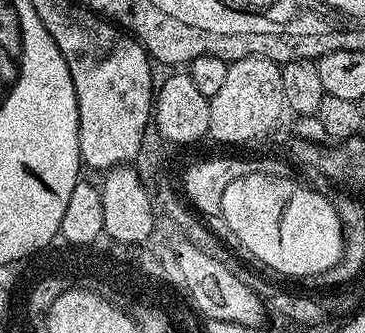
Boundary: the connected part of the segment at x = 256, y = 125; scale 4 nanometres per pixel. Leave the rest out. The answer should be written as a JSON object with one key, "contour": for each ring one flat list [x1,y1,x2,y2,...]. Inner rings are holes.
{"contour":[[259,54,236,60,229,63,228,77,220,83,216,96,210,98,209,137,218,142,227,142,230,146,238,146,241,142,254,142,277,128,285,106,284,80,279,63]]}

